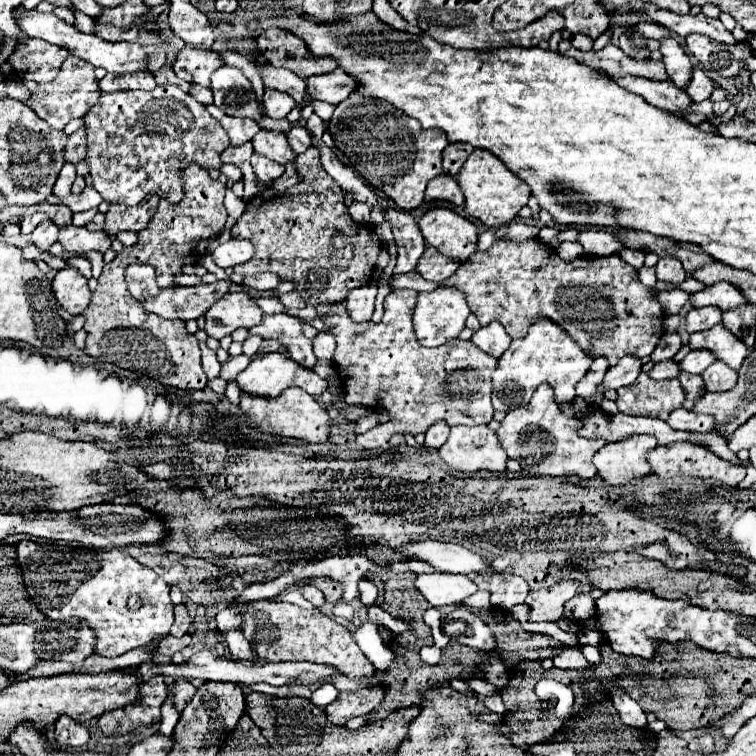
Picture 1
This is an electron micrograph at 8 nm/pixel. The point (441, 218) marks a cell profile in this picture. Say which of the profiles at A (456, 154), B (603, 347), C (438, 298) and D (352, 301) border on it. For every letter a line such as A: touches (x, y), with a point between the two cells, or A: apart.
A: apart
B: touches (469, 256)
C: apart
D: apart

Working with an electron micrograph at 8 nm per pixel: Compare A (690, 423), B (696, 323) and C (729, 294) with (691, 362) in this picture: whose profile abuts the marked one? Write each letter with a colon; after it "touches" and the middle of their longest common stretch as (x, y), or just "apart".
A: apart
B: apart
C: apart

